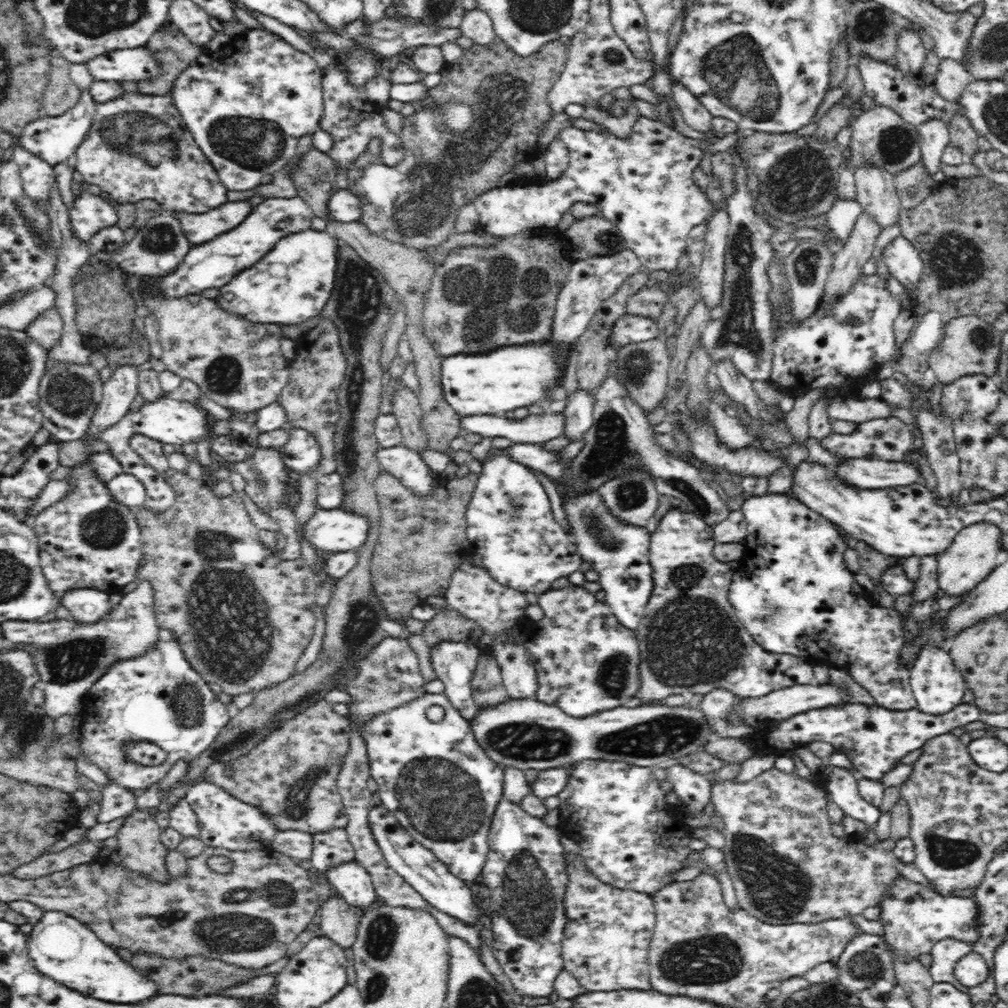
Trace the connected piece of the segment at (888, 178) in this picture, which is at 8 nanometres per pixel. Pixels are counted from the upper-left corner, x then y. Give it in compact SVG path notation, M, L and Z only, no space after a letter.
M863 163L854 173L852 186L854 198L863 209L883 229L894 227L899 222L902 200L898 198L894 175L878 169L870 163Z

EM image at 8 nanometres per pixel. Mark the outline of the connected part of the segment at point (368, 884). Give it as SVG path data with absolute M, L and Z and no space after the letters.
M356 860L332 866L325 874L338 894L350 905L366 908L376 901L376 891L369 872Z

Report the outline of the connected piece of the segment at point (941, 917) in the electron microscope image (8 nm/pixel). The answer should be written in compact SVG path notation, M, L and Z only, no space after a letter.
M901 875L882 896L879 906L882 909L880 921L885 929L884 942L892 952L904 959L910 960L925 952L930 953L936 942L946 938L962 942L978 942L980 938L976 922L978 903L974 895L959 897L940 894Z

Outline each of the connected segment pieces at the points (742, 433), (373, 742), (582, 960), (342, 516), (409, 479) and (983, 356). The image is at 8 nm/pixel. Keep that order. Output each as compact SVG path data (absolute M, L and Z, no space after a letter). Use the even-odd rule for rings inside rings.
M721 406L713 407L711 419L718 443L727 449L738 451L755 443L755 436L748 433L737 418L728 416Z
M429 694L420 696L418 699L411 700L409 703L398 706L390 712L384 712L384 714L378 715L372 720L366 720L366 724L360 728L360 733L366 743L367 755L369 758L369 773L372 779L378 783L378 789L380 793L380 799L382 799L382 805L386 810L390 811L394 818L396 818L399 825L406 829L406 832L413 836L415 841L418 841L424 848L431 850L436 858L444 863L449 871L454 873L460 880L464 880L467 884L472 884L478 876L482 874L484 868L489 844L487 843L487 836L491 827L491 820L496 810L498 802L503 798L503 783L504 783L504 768L496 765L490 757L484 752L481 745L475 739L474 733L468 721L466 721L461 713L452 706L452 703L448 700L445 694ZM437 704L442 707L446 712L444 719L441 722L431 722L426 716L428 708Z
M566 855L568 884L564 894L567 926L561 942L563 968L568 971L584 990L610 992L614 990L650 990L649 964L647 961L650 941L656 925L655 904L649 894L633 890L622 890L602 882L589 871L582 857Z
M342 508L318 509L304 524L303 535L315 550L322 551L322 553L337 553L349 550L357 551L368 538L368 530L370 530L370 523L364 515L348 512Z
M403 445L379 448L376 457L383 471L395 476L418 496L431 496L438 475L424 463L420 454Z
M976 316L955 317L945 324L944 334L940 344L929 354L929 367L935 372L938 382L952 384L954 380L968 376L970 374L983 374L984 376L994 376L998 370L998 360L1000 358L1002 332L997 331L994 325Z

